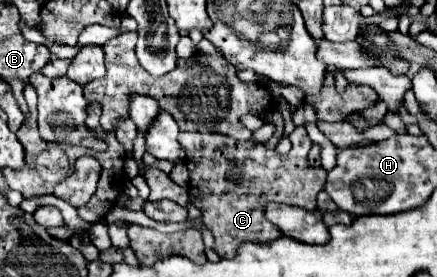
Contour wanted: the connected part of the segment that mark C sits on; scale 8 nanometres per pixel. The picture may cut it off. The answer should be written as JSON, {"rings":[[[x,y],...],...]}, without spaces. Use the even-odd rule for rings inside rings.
{"rings":[[[302,126],[294,128],[292,132],[292,150],[286,156],[280,156],[276,150],[266,148],[264,144],[258,144],[254,140],[250,142],[238,142],[230,136],[224,134],[200,134],[200,132],[180,132],[178,142],[186,150],[186,166],[190,172],[190,184],[188,184],[188,204],[196,206],[202,216],[204,224],[214,236],[214,250],[218,256],[232,258],[236,252],[236,246],[240,242],[272,242],[280,236],[280,230],[272,226],[264,218],[264,206],[268,202],[280,202],[280,204],[290,204],[306,210],[316,210],[316,196],[318,192],[324,190],[326,184],[326,170],[314,168],[308,164],[308,150],[312,146],[306,130]]]}

